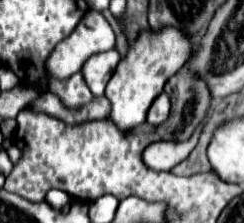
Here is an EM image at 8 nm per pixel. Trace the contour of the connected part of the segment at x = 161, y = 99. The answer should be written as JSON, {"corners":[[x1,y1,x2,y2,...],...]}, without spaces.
{"corners":[[160,93,158,99,154,99,154,103,152,103,150,111,148,111,148,119,146,121,150,125,160,125,160,123,166,121,168,113,170,113,170,97,166,93]]}

